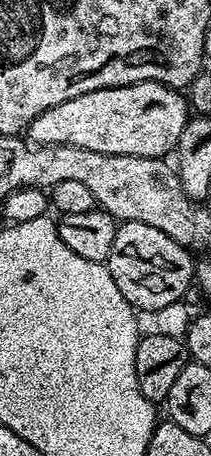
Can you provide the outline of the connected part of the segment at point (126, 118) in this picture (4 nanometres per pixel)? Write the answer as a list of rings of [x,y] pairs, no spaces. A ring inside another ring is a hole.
[[[140,81],[134,85],[124,85],[114,89],[87,91],[83,95],[75,95],[75,99],[67,99],[67,103],[47,107],[47,111],[43,111],[43,115],[39,115],[30,123],[27,137],[34,146],[70,145],[71,147],[83,147],[87,151],[99,151],[103,155],[131,155],[132,157],[165,159],[176,150],[179,135],[190,116],[191,108],[184,92],[154,81]]]

